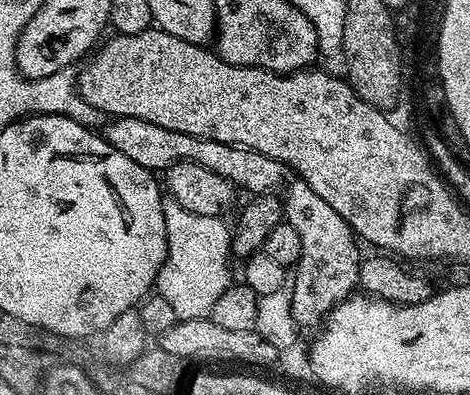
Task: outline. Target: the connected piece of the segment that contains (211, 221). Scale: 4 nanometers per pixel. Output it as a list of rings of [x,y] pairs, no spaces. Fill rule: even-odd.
[[[179,207],[166,211],[165,237],[167,238],[167,250],[165,251],[165,261],[161,263],[161,269],[157,275],[155,292],[156,295],[165,299],[167,306],[171,306],[171,310],[175,310],[178,321],[208,317],[212,313],[219,294],[223,294],[223,290],[229,287],[231,283],[231,277],[229,277],[231,232],[227,224],[225,228],[223,221],[224,219],[215,216],[191,214]]]

